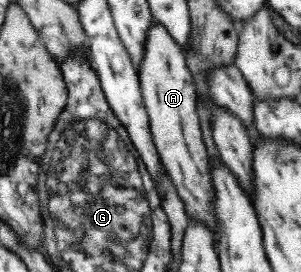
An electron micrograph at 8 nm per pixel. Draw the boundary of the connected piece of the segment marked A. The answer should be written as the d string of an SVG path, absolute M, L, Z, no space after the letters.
M151 20L145 30L143 58L139 64L138 86L148 120L152 142L168 179L183 203L188 219L203 222L213 235L217 232L217 220L210 213L213 187L208 175L208 157L195 113L195 84L187 68L182 47L166 31L166 26Z

